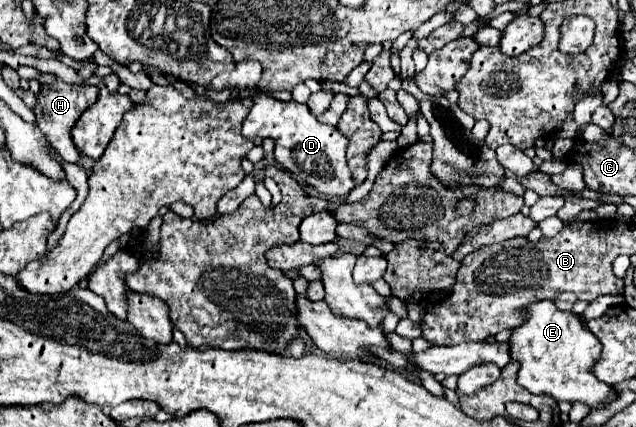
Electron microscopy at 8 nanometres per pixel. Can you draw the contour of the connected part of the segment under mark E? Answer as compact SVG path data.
M541 301L527 307L527 321L513 329L509 339L513 361L521 363L519 385L531 393L545 393L557 403L585 403L591 409L607 409L617 397L611 385L599 381L593 365L599 361L601 343L571 311L555 309L553 301Z

